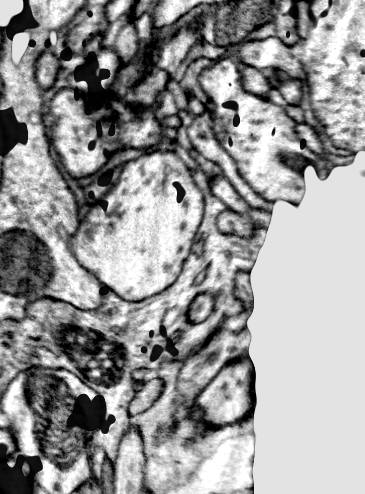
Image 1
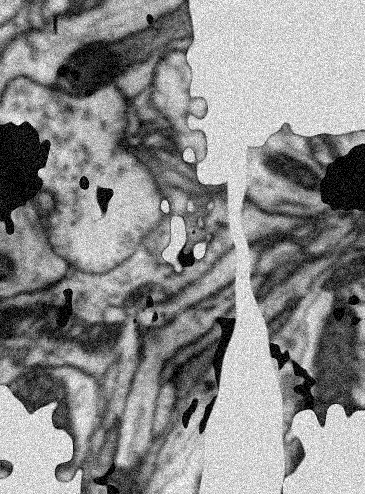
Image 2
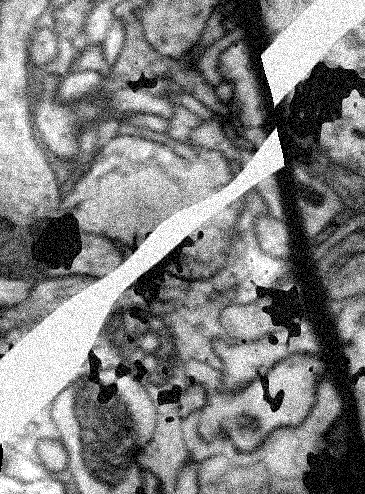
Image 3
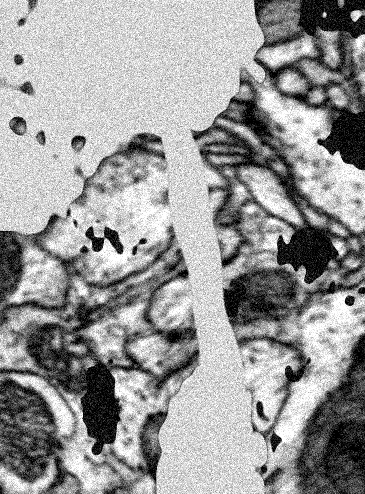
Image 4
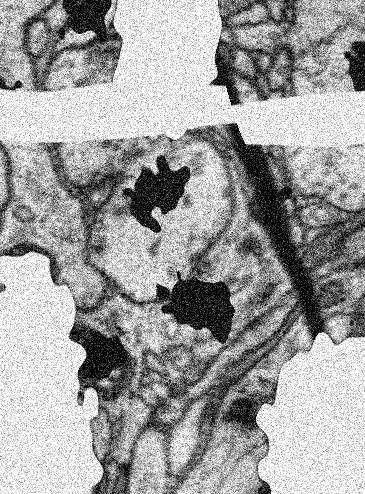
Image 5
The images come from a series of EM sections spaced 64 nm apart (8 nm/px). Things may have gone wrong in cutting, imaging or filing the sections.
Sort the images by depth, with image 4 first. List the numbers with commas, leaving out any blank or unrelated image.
4, 3, 1, 5, 2

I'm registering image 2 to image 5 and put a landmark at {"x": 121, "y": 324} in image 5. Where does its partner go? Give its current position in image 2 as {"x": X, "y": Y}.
{"x": 86, "y": 293}

